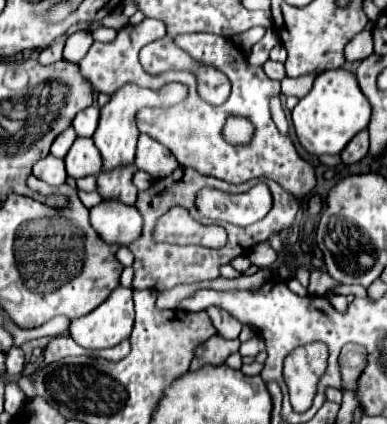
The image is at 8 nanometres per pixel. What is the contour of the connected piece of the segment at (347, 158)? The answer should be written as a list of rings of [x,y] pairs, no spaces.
[[[364,129],[344,147],[340,157],[346,165],[352,165],[352,163],[358,163],[362,157],[366,157],[366,153],[368,153],[368,131]]]

